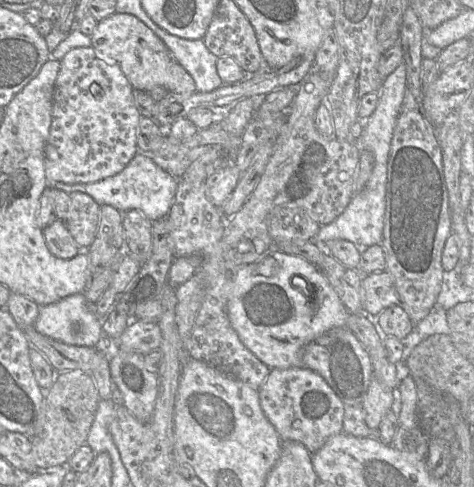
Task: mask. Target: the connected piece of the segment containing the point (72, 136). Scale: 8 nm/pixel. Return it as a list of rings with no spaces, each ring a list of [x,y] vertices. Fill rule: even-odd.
[[[92,46],[75,47],[60,60],[53,94],[52,122],[45,147],[47,182],[93,183],[121,172],[139,152],[138,127],[141,114],[133,96],[134,88],[121,68],[98,56]]]

